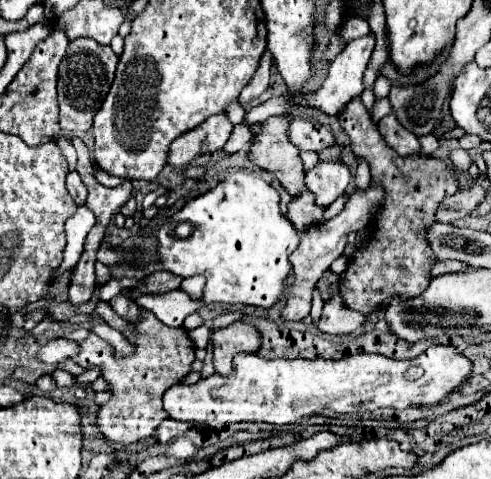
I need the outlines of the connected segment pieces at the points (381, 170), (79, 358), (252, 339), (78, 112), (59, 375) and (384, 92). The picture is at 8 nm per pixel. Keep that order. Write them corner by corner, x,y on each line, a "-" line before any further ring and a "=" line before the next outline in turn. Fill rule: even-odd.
361,100
347,104
347,108
339,114
339,122
351,140
353,154
369,164
371,182
381,186
385,192
385,200
371,222
373,228
369,228
369,244
359,246
351,254
347,270
339,282
343,304
361,314
371,314
385,308
393,296
409,300
423,294
429,286
431,266
437,262
437,256
429,246
427,232
429,226
435,224
435,212
443,198
453,196
459,190
459,180
455,170
439,158
425,154
401,158
395,154
379,136
379,130
371,122
=
141,310
141,316
124,333
124,336
137,346
127,360
113,356
113,346
101,338
85,338
79,342
79,354
73,356
73,362
91,370
100,368
101,378
107,382
107,390
113,394
109,402
101,404
97,410
95,426
109,442
135,444
145,442
157,436
159,424
167,418
167,412
161,408
161,396
167,388
179,384
189,376
191,364
195,362
195,346
183,328
169,328
155,318
153,312
-
143,340
143,342
139,342
=
231,322
227,328
213,332
213,364
219,374
229,374
233,358
239,352
257,352
261,348
261,334
247,322
=
77,38
71,40
67,46
67,54
63,56
59,64
57,74
57,98
59,98
59,124
67,132
85,132
93,124
93,116
103,104
113,74
117,68
117,54
111,50
111,46
103,46
91,38
=
53,370
53,372
51,372
51,376
53,376
53,380
55,380
57,388
73,386
73,384
75,384
75,376
71,376
71,374
69,374
69,372
65,372
65,370
=
381,76
381,78
377,78
377,80
375,80
375,86
373,86
375,100
389,96
389,90
391,90
391,84
389,84
389,80
387,80
387,78
383,78
383,76

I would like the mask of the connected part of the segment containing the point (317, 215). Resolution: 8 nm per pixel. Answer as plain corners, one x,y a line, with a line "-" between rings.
307,190
299,196
293,196
293,200
287,206
287,218
299,232
311,228
311,224
319,224
323,212
325,208
315,208
315,202
311,200
311,194

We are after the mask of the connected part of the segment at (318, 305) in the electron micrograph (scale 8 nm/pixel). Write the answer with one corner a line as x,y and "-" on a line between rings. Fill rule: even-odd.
315,287
315,290
313,290
313,298
311,303
311,318
313,318
313,324
317,324
317,322
319,322
319,318
321,318
322,308
323,300
318,288

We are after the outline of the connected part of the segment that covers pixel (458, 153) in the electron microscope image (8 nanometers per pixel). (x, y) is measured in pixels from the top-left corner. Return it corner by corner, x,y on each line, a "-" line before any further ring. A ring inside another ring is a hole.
453,150
453,154
451,154
451,160
453,160
453,168
455,170
469,170
469,166
475,162
465,150

